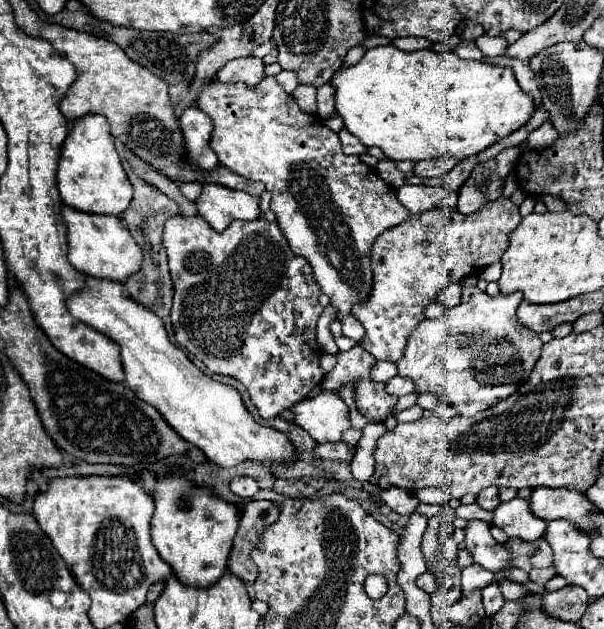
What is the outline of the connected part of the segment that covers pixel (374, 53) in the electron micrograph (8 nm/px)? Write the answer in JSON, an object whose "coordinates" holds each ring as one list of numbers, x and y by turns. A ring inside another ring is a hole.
{"coordinates":[[393,45,373,47,365,51,357,65,339,67,329,85,335,87,335,111,343,119,343,127,365,147,375,145,393,161,421,161,441,155,467,159,525,125,535,111,533,99,521,91,511,67,463,61,453,51,437,53,423,49,407,53]]}

